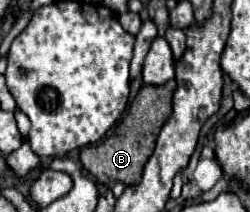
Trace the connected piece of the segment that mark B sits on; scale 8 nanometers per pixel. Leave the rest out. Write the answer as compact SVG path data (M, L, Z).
M174 79L164 85L142 85L138 95L130 103L128 115L120 121L114 135L110 135L108 139L104 139L96 145L88 145L80 151L80 161L82 161L84 169L108 187L112 187L116 181L122 181L126 185L136 185L142 177L144 163L148 161L148 157L154 151L154 143L156 143L158 133L172 113L174 89L176 89Z

